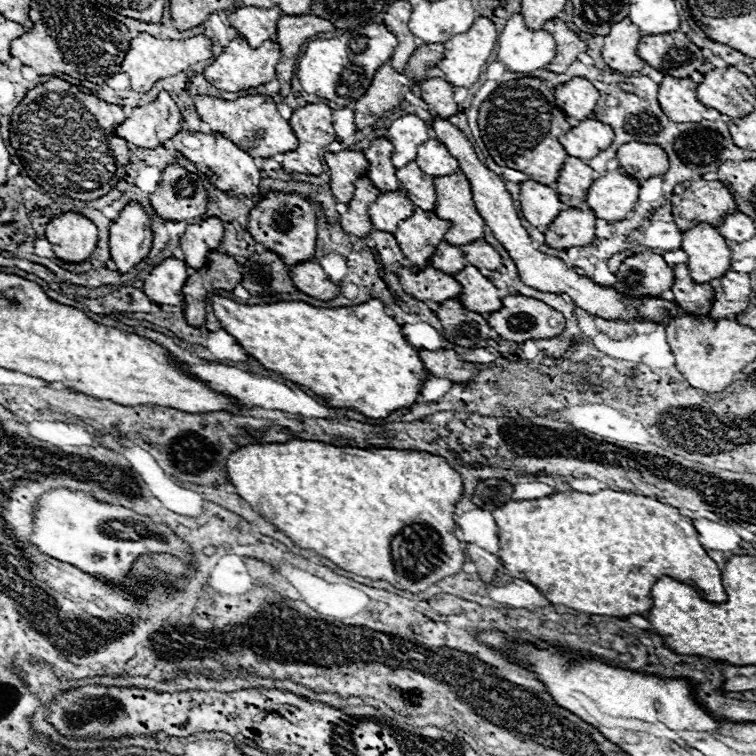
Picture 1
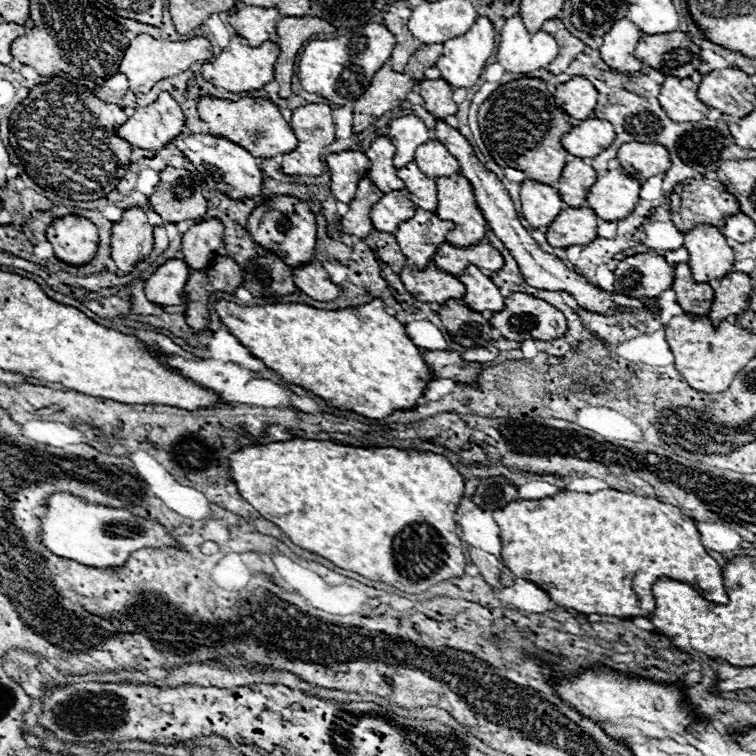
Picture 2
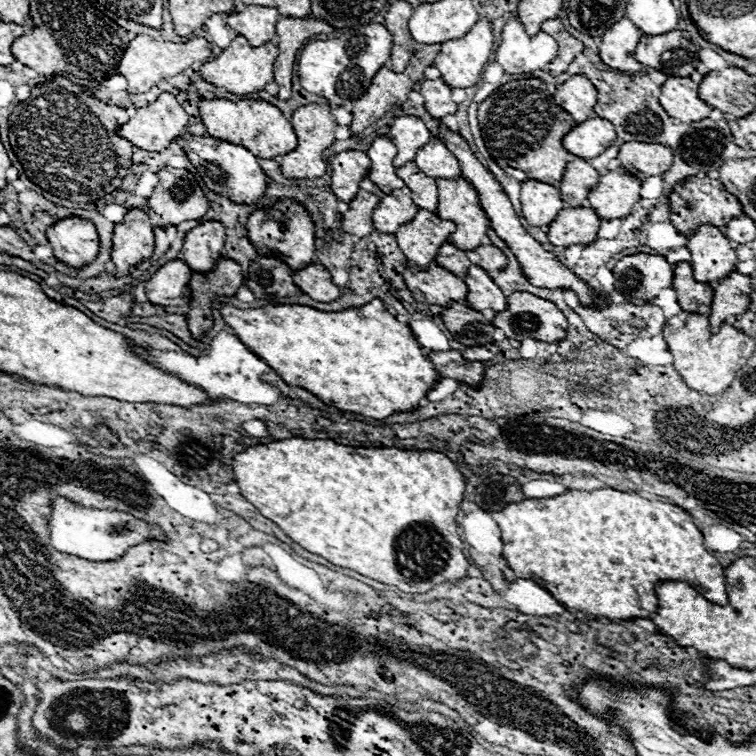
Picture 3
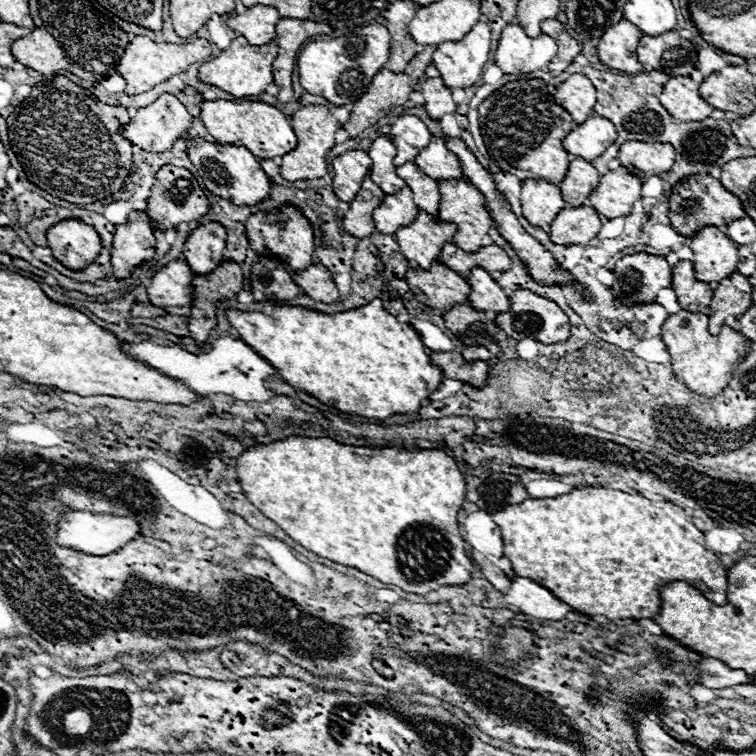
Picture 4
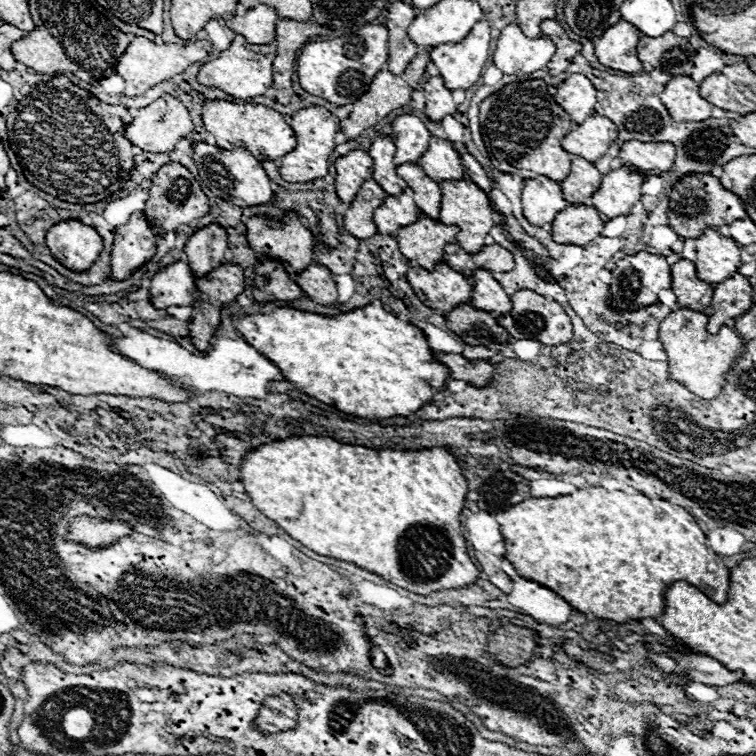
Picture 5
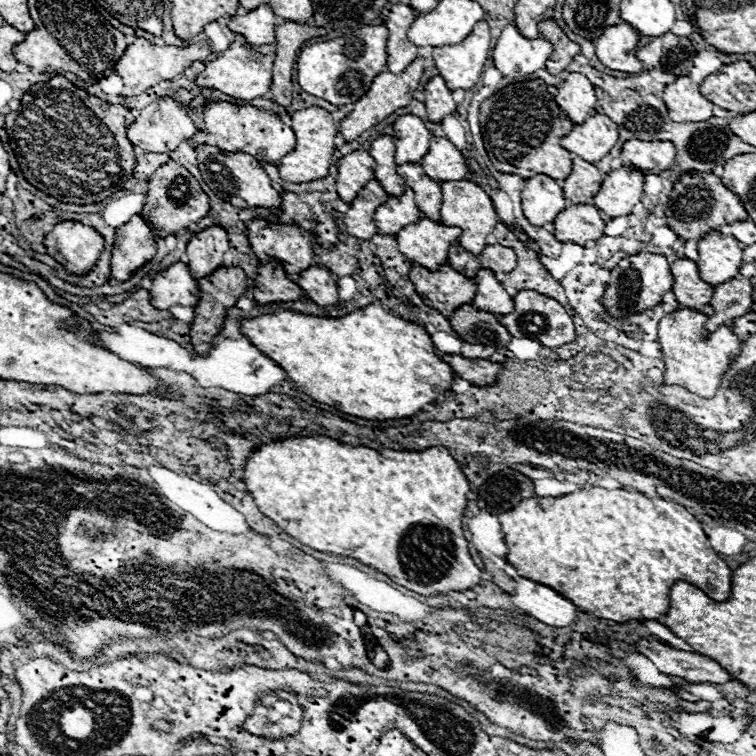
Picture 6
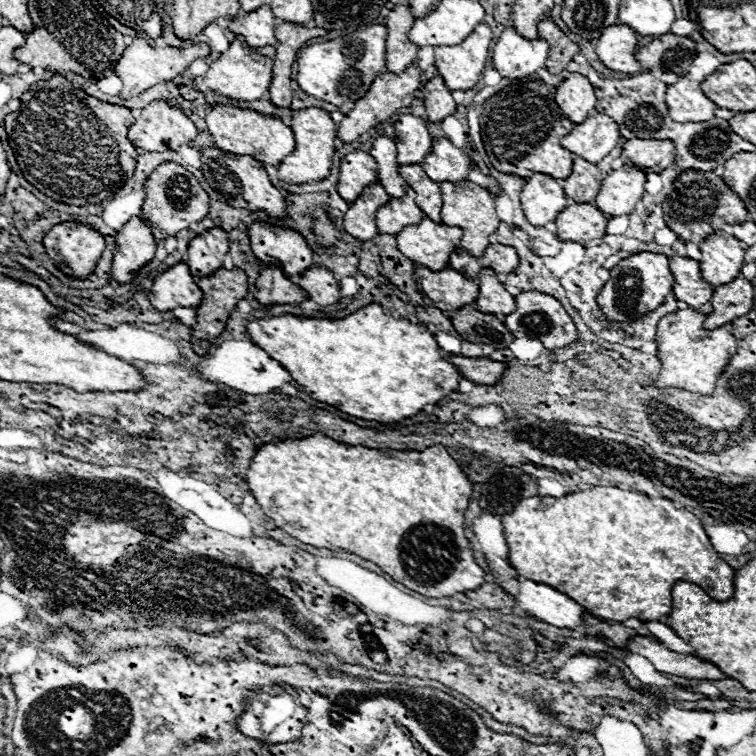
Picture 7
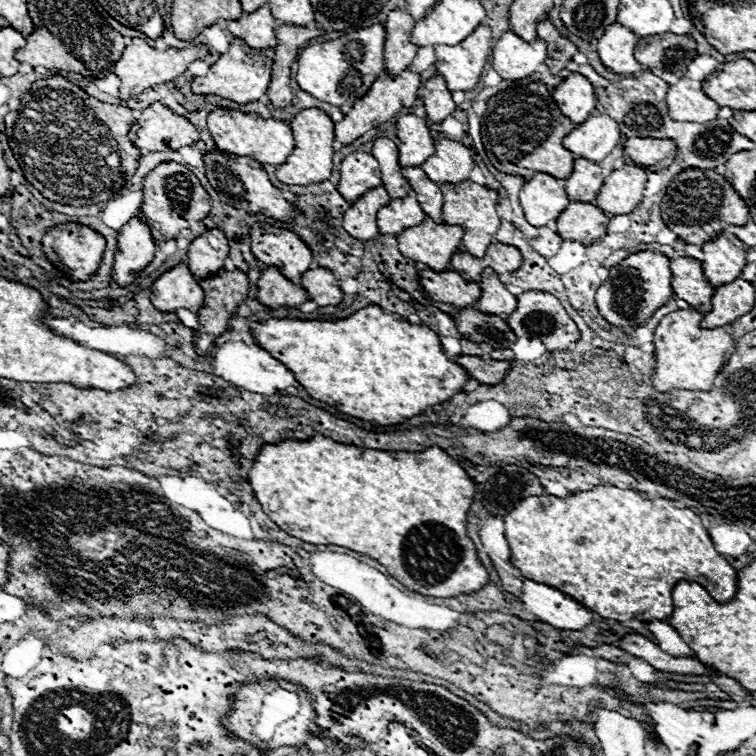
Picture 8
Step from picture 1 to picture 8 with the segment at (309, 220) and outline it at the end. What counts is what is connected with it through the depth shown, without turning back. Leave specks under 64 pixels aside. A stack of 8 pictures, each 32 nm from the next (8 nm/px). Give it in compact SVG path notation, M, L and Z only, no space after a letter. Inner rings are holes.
M252 224L252 254L266 266L280 268L288 280L298 280L312 266L312 250L290 230L270 224Z

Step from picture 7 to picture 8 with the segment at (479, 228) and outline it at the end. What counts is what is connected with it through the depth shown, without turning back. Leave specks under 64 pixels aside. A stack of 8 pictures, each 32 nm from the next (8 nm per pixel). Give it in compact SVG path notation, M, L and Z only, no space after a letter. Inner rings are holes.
M460 182L460 184L442 184L442 194L444 194L444 206L442 206L442 216L446 224L454 224L454 226L462 226L464 238L462 238L462 246L466 248L468 254L482 258L488 250L488 246L492 244L492 236L498 232L500 228L500 218L496 214L496 200L498 194L486 186L480 186L476 182Z

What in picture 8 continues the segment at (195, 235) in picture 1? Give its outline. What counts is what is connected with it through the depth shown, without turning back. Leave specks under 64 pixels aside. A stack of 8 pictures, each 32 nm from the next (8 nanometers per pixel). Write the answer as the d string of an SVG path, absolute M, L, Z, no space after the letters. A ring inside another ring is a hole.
M214 228L190 242L186 264L196 278L214 276L224 266L228 250L228 238L222 230Z

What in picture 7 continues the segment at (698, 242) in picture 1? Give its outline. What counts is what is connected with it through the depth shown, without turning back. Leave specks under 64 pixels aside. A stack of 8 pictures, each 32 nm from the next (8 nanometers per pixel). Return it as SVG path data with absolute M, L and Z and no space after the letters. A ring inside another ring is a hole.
M714 232L710 234L706 240L700 242L700 270L704 272L704 280L708 280L708 284L712 284L716 288L716 284L726 284L728 280L734 280L740 274L740 268L744 266L744 246L740 240L736 240L734 236L722 234L722 232Z

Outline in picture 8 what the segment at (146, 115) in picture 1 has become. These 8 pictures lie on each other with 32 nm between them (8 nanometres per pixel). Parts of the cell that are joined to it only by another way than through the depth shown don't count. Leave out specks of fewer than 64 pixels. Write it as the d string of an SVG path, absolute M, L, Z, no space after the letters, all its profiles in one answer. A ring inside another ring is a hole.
M154 102L152 106L144 108L128 136L136 148L148 152L178 150L182 146L192 146L200 138L198 130L188 118L178 116L162 102Z

